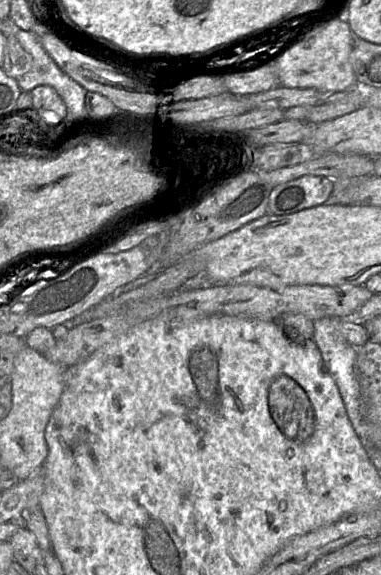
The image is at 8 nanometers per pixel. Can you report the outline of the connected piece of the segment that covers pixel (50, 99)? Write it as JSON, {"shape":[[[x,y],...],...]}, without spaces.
{"shape":[[[40,85],[30,93],[33,108],[38,111],[46,124],[59,124],[66,119],[66,104],[54,88]]]}

